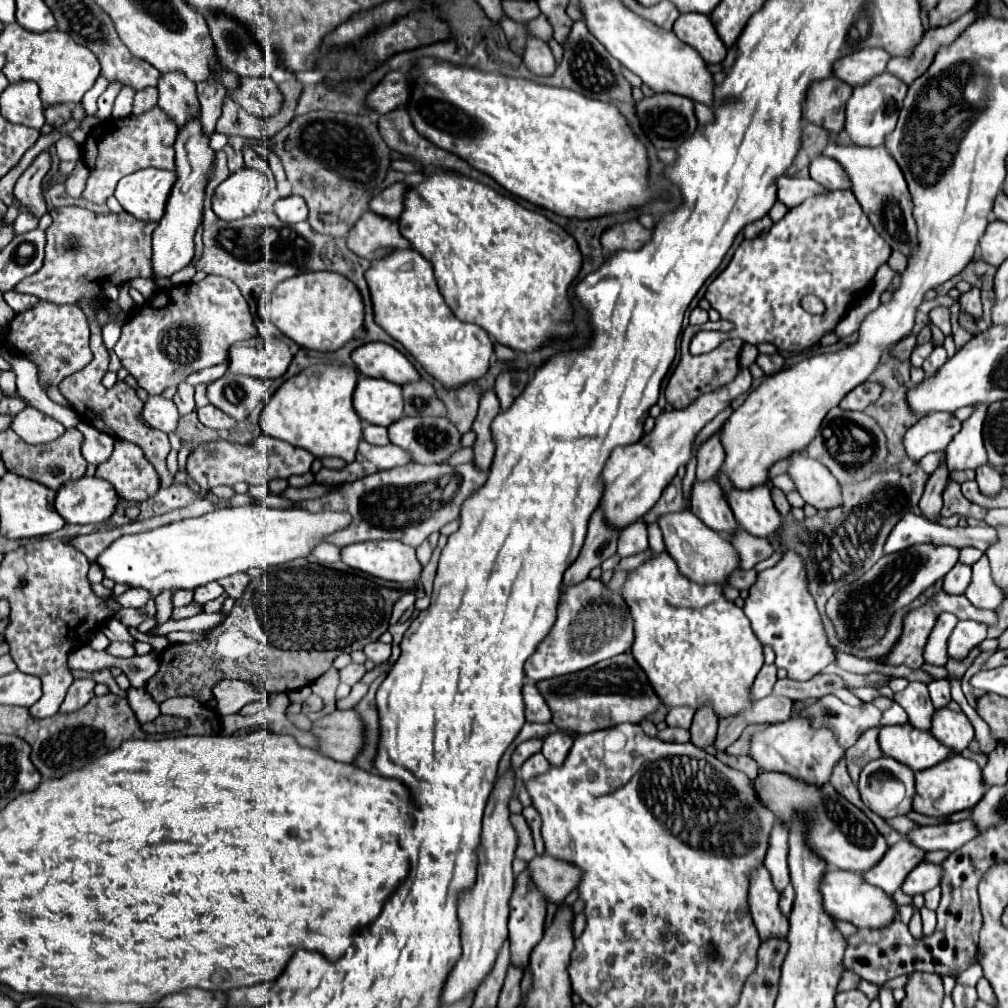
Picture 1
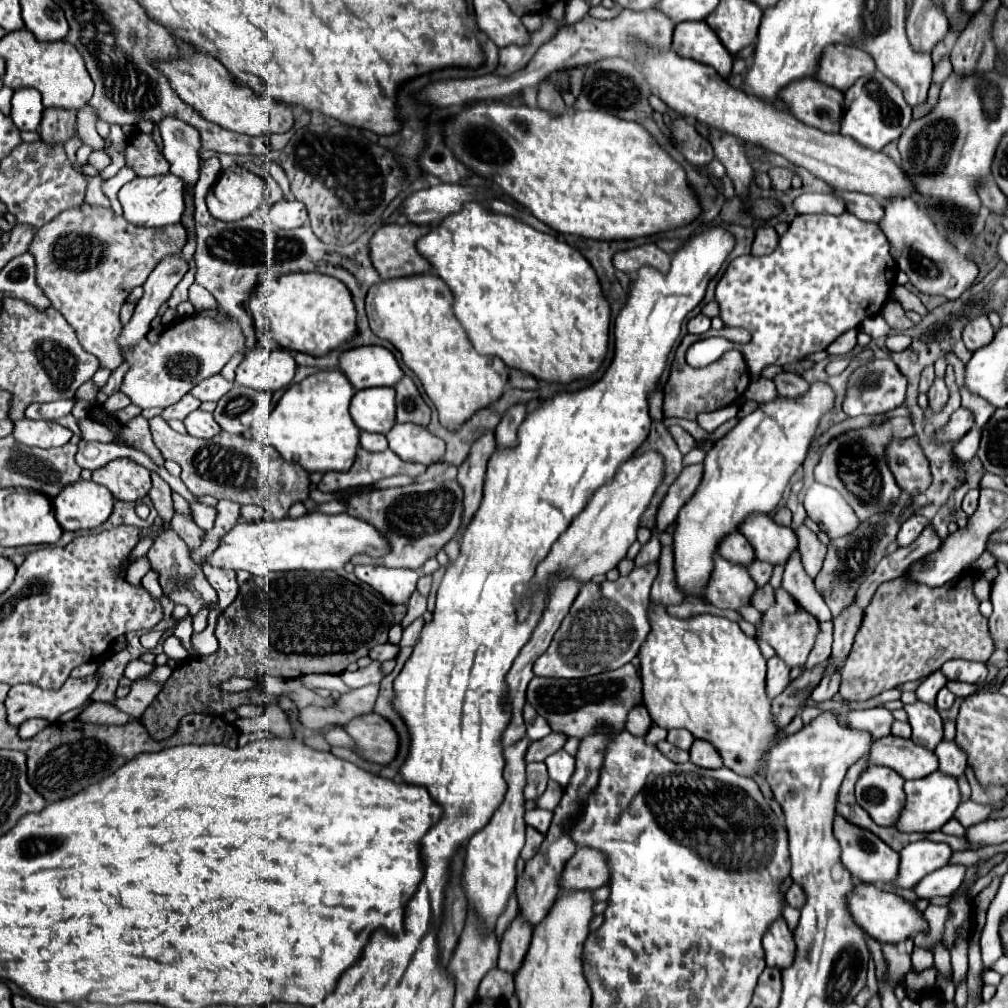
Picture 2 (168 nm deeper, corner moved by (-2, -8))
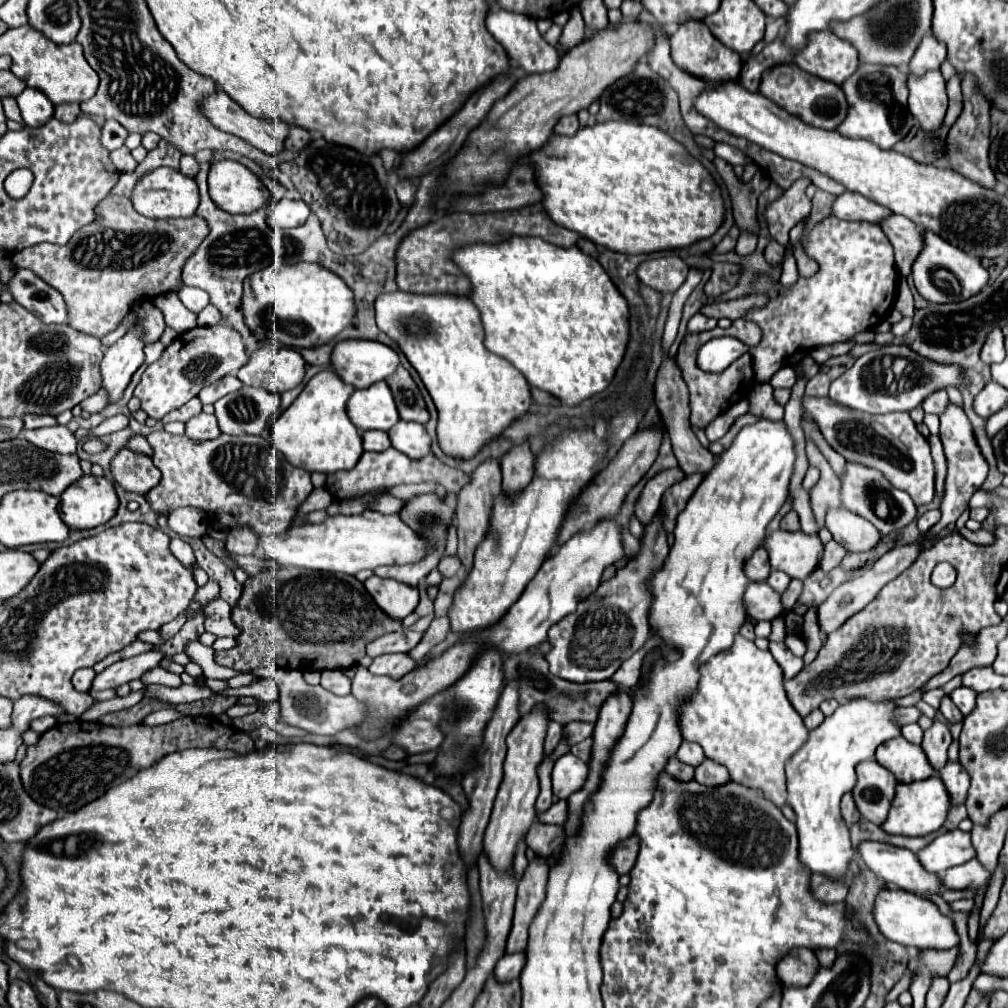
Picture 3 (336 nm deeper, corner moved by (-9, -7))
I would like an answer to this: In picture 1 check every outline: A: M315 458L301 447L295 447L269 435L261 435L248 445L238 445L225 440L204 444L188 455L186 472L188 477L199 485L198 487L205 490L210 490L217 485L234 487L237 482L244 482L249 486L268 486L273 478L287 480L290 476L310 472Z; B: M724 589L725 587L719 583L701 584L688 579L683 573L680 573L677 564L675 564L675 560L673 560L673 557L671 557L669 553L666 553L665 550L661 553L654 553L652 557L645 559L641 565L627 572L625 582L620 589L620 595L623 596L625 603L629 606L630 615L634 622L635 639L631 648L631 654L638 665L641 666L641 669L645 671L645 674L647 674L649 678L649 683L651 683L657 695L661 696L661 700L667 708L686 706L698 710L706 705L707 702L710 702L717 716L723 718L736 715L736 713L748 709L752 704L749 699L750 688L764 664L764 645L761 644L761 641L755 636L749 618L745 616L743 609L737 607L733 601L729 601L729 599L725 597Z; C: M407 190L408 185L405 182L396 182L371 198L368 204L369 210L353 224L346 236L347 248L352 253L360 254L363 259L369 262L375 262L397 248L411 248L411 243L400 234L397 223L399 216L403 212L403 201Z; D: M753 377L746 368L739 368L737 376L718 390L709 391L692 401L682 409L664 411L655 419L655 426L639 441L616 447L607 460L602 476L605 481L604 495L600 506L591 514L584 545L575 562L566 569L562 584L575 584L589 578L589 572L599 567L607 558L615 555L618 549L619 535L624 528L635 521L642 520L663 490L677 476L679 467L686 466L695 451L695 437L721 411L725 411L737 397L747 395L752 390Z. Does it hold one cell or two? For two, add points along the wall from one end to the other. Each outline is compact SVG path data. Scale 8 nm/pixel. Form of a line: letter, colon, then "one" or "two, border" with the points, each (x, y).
A: one
B: one
C: two, border (369, 210), (383, 216), (396, 220)
D: two, border (600, 505), (607, 521), (623, 528)

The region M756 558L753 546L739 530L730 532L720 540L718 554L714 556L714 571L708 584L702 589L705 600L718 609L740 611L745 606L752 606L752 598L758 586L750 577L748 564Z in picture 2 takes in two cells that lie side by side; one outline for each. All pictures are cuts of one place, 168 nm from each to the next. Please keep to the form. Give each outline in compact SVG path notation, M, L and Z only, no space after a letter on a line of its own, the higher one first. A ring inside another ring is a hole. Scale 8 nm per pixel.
M739 530L730 532L720 540L718 555L731 563L743 564L745 567L756 558L753 546Z
M716 554L714 571L702 593L705 600L718 609L739 612L745 606L752 606L752 598L757 588L749 575L748 567L731 563Z

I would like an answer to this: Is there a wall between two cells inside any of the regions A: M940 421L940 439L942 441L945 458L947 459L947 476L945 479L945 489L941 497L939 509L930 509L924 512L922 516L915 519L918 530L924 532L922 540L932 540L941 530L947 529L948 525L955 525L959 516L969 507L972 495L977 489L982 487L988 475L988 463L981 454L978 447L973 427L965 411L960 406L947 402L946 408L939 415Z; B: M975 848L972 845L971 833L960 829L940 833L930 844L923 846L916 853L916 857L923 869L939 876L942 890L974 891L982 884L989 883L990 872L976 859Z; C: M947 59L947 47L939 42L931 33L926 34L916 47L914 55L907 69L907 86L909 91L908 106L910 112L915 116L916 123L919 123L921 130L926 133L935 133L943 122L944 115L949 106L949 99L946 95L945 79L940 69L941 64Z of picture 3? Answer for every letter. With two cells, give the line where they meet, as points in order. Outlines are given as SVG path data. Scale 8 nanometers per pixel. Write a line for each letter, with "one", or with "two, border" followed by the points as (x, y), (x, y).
A: two, border (939, 508), (940, 516), (937, 522), (924, 532)
B: two, border (974, 857), (960, 865), (950, 867), (939, 877)
C: two, border (938, 69), (927, 69), (919, 74), (911, 71), (907, 72)

